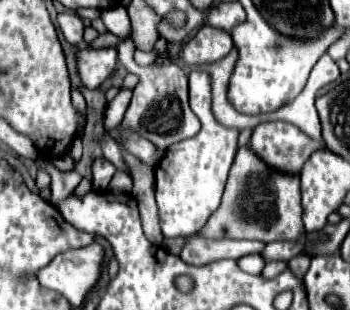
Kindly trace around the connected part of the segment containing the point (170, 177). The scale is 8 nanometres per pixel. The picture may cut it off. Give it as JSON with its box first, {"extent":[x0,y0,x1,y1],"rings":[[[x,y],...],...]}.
{"extent":[155,71,239,237],"rings":[[[191,71],[189,73],[189,101],[191,101],[193,113],[201,121],[201,131],[191,139],[185,139],[181,143],[171,145],[155,169],[155,197],[157,197],[157,207],[159,207],[159,225],[161,225],[161,231],[165,237],[187,237],[203,227],[203,223],[209,219],[209,215],[221,203],[227,173],[229,173],[229,167],[231,167],[235,153],[237,153],[239,131],[231,129],[231,127],[223,127],[215,119],[215,115],[211,111],[211,77],[205,71]]]}

